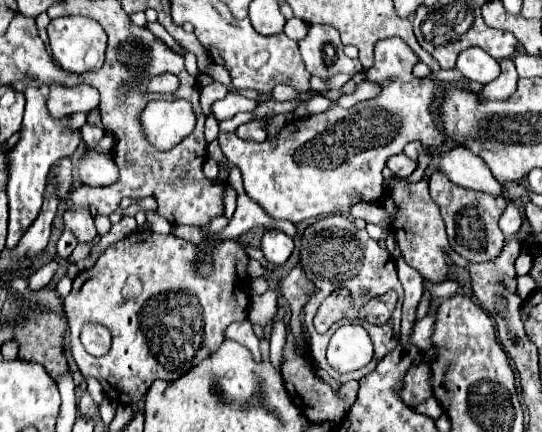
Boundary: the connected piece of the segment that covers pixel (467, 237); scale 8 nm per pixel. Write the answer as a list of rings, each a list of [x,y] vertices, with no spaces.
[[[438,170],[432,172],[430,196],[440,208],[442,220],[446,224],[448,240],[450,240],[450,246],[454,252],[464,256],[472,264],[486,262],[486,260],[492,260],[494,256],[498,256],[498,252],[502,250],[502,244],[504,244],[504,236],[498,228],[498,220],[506,208],[504,198],[500,198],[500,196],[494,198],[490,194],[484,194],[484,192],[456,186]]]

